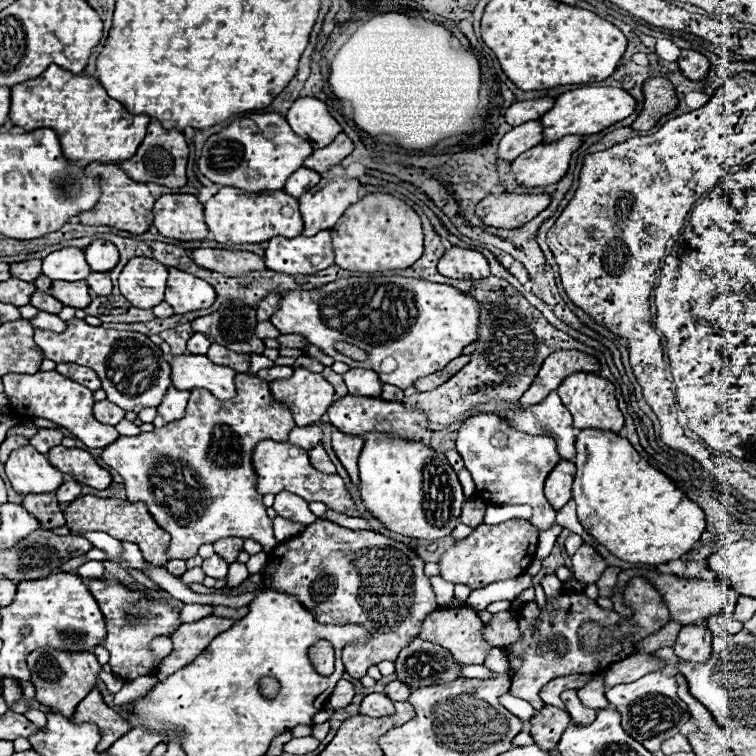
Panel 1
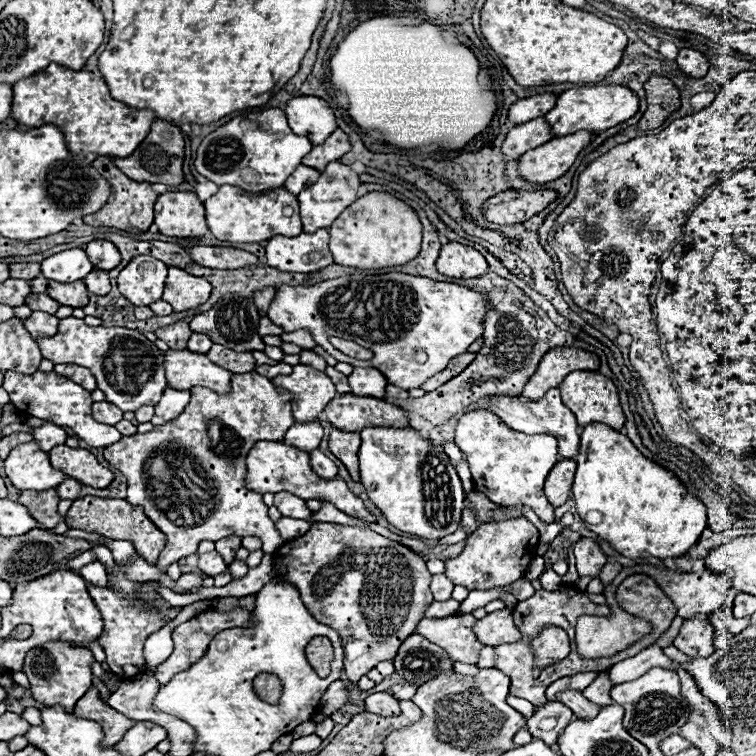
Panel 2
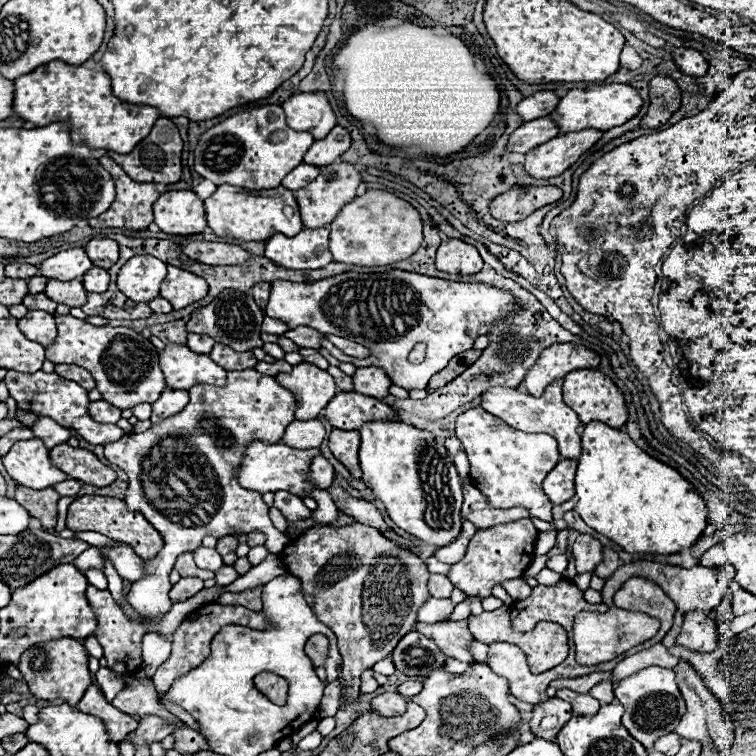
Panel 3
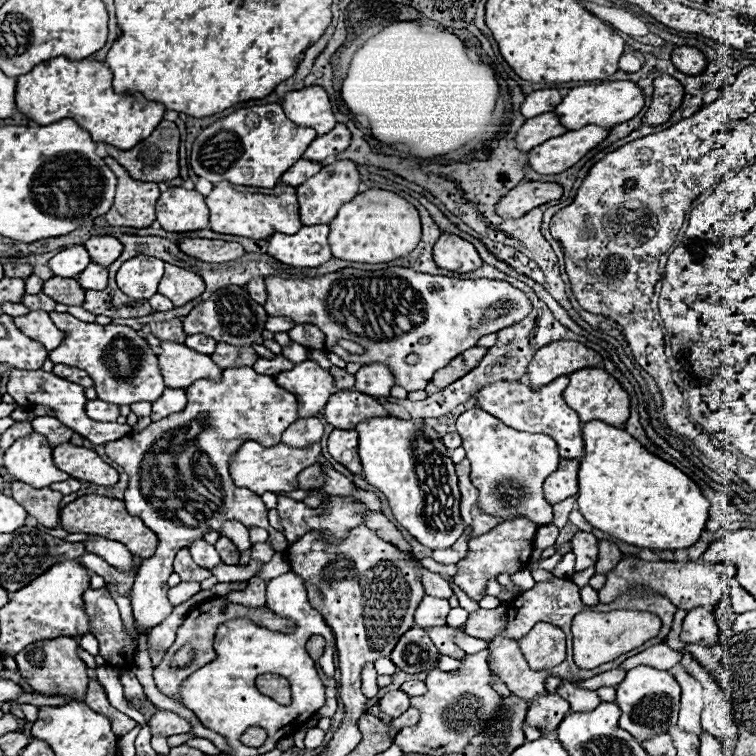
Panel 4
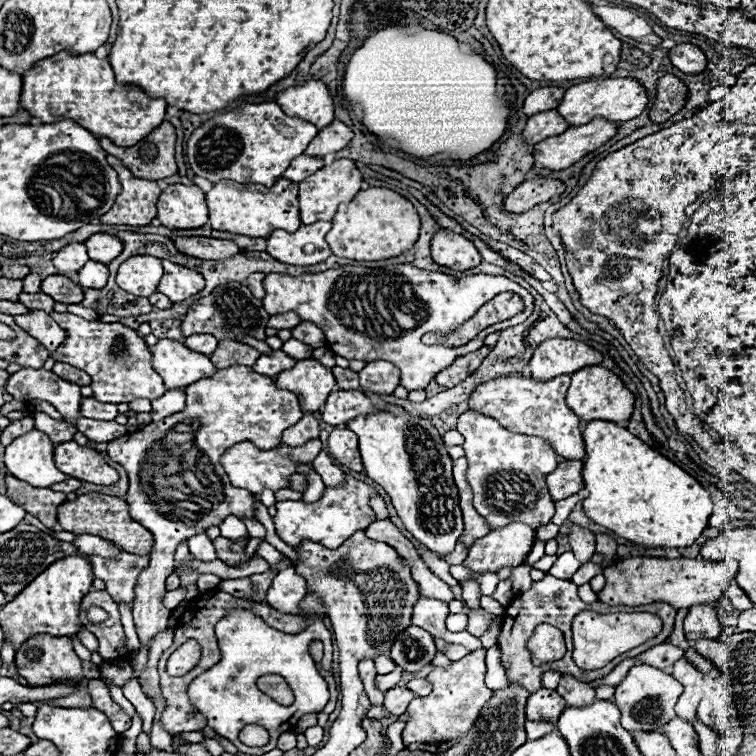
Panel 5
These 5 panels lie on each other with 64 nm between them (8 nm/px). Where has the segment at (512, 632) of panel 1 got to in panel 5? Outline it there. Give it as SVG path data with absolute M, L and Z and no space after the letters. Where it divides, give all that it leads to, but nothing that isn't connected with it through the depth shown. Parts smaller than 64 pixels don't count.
M482 610L482 612L470 612L470 614L468 614L468 626L466 626L466 630L468 630L472 636L480 636L480 634L486 632L486 628L488 628L488 624L490 624L492 620L502 622L502 616L492 616L492 614L484 612L484 610Z

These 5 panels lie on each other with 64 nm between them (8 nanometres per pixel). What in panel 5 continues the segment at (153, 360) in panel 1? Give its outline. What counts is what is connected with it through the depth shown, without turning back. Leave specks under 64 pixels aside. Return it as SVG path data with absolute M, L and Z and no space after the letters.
M70 312L50 314L62 330L66 330L66 340L52 354L56 362L66 362L74 368L84 370L92 378L94 398L100 402L120 404L132 402L134 398L156 400L166 392L162 378L152 370L152 354L136 330L122 326L120 322L108 324L100 320L84 320Z

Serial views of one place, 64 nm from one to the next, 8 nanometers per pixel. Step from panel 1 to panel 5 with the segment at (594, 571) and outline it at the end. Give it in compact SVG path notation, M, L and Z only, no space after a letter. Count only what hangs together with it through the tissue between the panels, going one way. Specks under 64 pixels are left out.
M570 526L570 532L568 532L568 542L572 546L572 552L576 554L576 558L580 560L580 564L586 564L590 562L592 554L596 552L594 550L594 534L582 526Z

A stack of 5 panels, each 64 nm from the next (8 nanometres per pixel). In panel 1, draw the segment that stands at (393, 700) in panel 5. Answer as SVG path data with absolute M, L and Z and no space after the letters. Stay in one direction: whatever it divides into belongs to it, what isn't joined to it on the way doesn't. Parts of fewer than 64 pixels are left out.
M374 692L362 700L360 712L364 712L366 716L392 716L392 712L396 710L394 702L384 692Z

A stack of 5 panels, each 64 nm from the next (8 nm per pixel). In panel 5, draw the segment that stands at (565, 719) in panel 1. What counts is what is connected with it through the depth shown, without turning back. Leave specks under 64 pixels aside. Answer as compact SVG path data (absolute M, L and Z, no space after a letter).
M538 688L530 694L526 704L526 718L528 720L550 720L556 722L560 712L566 708L566 702L556 690Z

